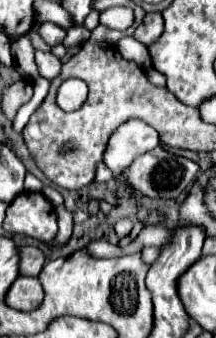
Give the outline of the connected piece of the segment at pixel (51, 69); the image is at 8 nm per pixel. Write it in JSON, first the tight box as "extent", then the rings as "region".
{"extent":[35,52,61,80],"region":[[[35,52],[35,62],[37,62],[37,68],[39,68],[39,76],[51,80],[59,74],[61,70],[61,62],[59,58],[55,58],[51,52]]]}

